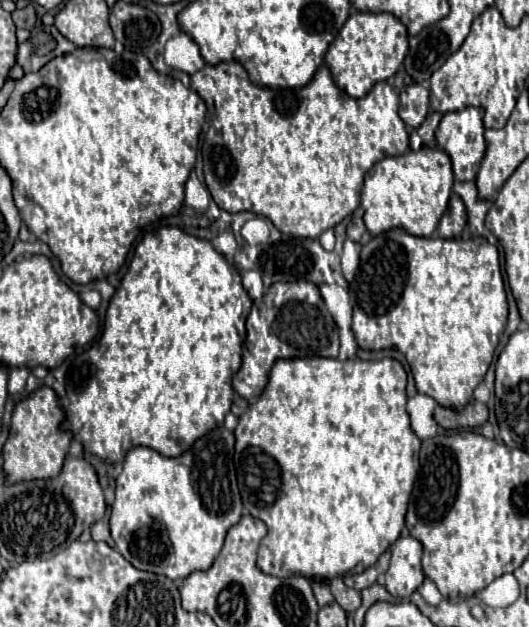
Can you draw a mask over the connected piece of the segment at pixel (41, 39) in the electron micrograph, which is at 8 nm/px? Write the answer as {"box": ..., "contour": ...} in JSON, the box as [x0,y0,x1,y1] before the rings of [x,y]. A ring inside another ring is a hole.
{"box":[16,25,76,74],"contour":[[[36,25],[30,33],[27,42],[18,45],[16,61],[22,65],[25,74],[38,71],[40,67],[46,65],[48,59],[64,55],[72,51],[76,45],[70,43],[66,37],[60,35],[60,31],[44,25]]]}

